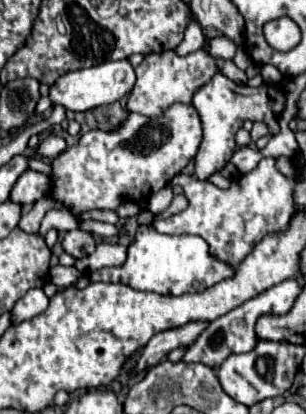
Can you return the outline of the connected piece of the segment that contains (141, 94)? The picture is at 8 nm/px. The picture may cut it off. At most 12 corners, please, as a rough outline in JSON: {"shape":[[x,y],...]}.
{"shape":[[204,47],[146,55],[128,109],[158,117],[216,73]]}

